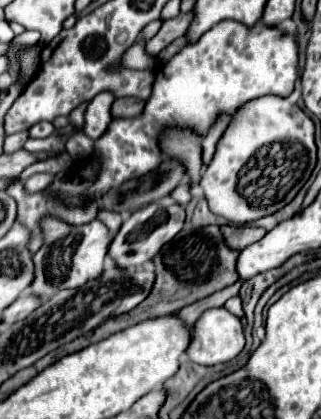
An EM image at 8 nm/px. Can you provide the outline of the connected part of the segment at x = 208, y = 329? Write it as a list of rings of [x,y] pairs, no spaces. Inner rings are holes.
[[[214,308],[202,314],[194,324],[192,344],[186,354],[202,366],[226,364],[236,358],[246,344],[242,322],[226,308]]]

